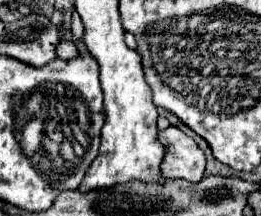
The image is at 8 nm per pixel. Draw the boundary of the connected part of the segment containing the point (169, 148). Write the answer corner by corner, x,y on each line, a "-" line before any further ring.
169,126
159,132
165,156
161,160
161,172
165,178
185,178
197,182
205,174
205,152
199,144
187,136
179,126

